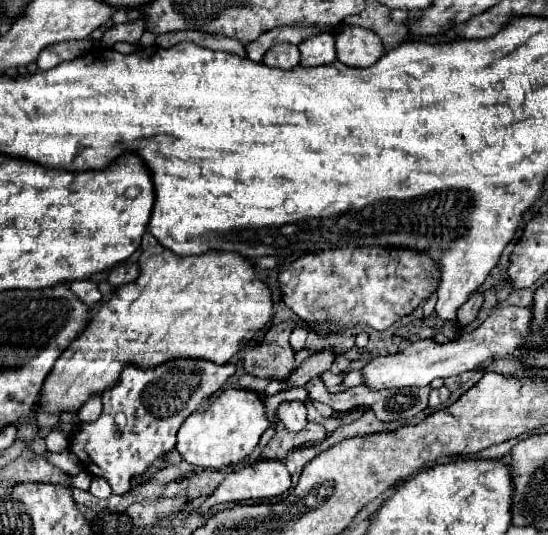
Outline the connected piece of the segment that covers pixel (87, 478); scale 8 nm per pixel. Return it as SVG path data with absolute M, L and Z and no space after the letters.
M83 470L77 475L68 475L68 478L69 480L73 481L73 486L75 486L76 488L88 490L93 476L91 476L89 472L85 472L85 470Z

